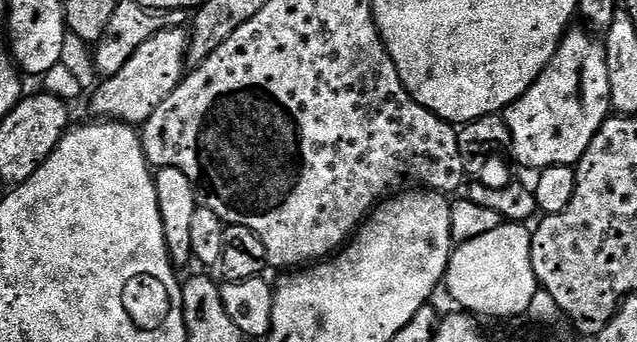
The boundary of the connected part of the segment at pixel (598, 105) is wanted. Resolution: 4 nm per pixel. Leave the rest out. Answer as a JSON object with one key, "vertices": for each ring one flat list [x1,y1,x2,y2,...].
{"vertices":[[568,28,563,34,561,43,553,55,553,59,541,71,539,78,521,95,504,109,501,116,509,127,511,136,510,156,515,156,519,165,538,171,557,167,558,165,576,166,585,155,589,143,593,143,593,135,597,135,603,122,612,112,611,96,609,95,609,67,607,56,603,50,603,42,598,36,592,35,586,28]]}

